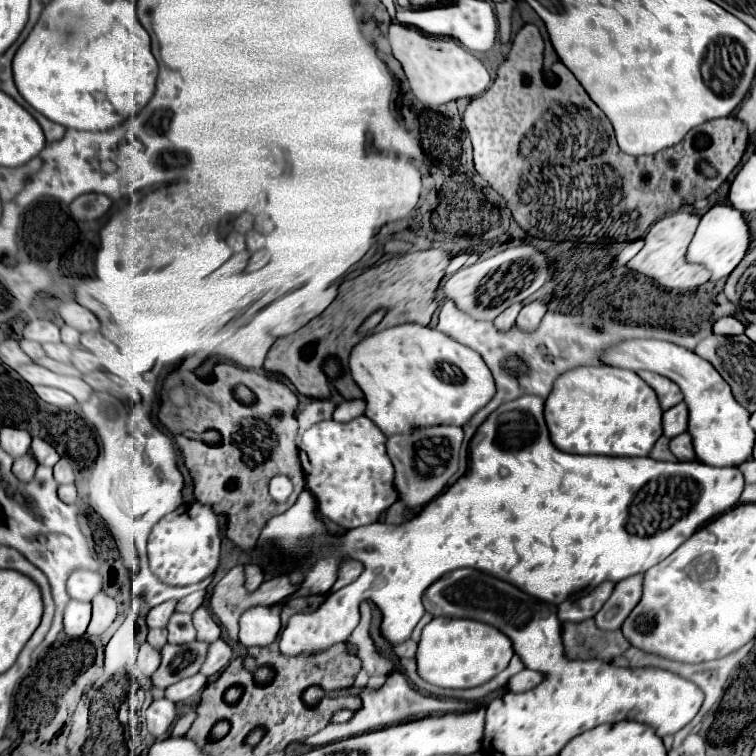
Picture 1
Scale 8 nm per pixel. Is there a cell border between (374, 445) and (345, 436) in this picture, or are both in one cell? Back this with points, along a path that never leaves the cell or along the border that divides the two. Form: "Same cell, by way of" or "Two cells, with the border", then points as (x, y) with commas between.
Same cell, by way of (360, 439)

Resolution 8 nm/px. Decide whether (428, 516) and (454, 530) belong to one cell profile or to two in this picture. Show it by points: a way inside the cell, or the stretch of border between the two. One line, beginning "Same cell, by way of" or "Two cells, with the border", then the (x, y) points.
Same cell, by way of (444, 527)

